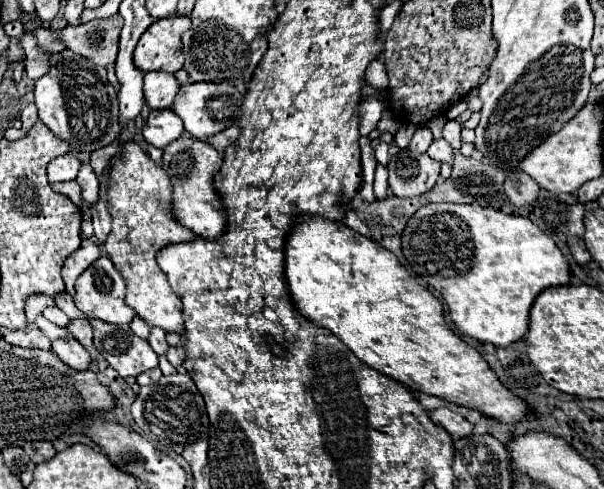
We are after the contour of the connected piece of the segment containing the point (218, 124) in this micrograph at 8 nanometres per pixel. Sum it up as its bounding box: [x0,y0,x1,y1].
[173,83,243,139]

